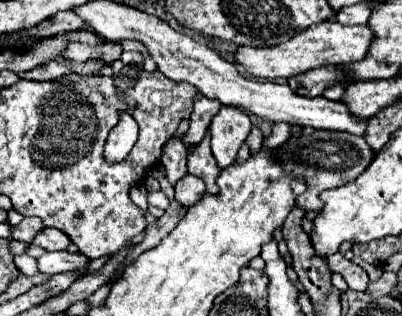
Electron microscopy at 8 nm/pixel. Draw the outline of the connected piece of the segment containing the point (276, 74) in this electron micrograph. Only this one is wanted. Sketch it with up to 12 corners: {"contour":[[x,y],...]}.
{"contour":[[337,21],[269,49],[239,47],[253,77],[289,79],[365,59],[369,25]]}

